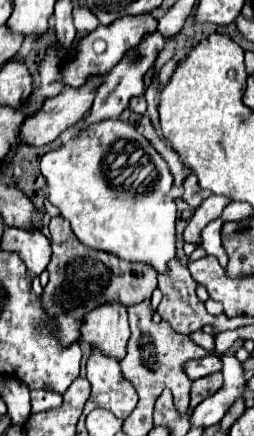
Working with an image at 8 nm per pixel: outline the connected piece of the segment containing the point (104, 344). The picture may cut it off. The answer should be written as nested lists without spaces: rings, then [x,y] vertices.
[[[100,305],[84,319],[82,339],[92,349],[102,349],[102,353],[114,357],[116,361],[126,357],[128,337],[128,317],[126,307],[122,305]]]

